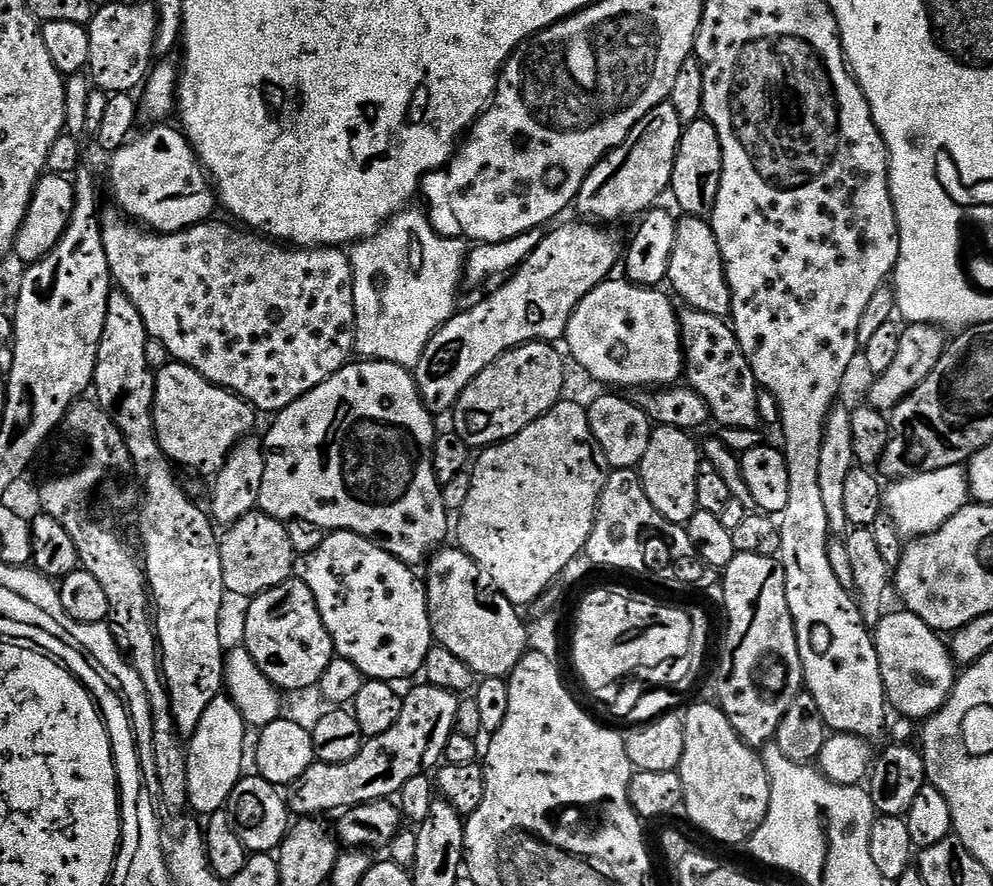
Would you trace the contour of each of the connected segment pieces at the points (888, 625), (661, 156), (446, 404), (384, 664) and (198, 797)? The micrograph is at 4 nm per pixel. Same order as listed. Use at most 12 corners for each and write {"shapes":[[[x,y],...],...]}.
{"shapes":[[[912,612],[874,625],[884,694],[923,722],[958,679],[949,645]],[[671,102],[592,167],[575,211],[647,213],[669,191],[681,131]],[[592,222],[544,235],[497,292],[457,311],[414,369],[451,413],[486,366],[560,342],[622,260]],[[329,531],[305,558],[335,655],[417,675],[428,593],[375,540]],[[227,694],[187,741],[191,811],[219,812],[250,733]]]}

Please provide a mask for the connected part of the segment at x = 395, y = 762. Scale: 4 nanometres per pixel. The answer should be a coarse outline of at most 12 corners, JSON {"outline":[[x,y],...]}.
{"outline":[[420,682],[386,734],[287,789],[297,817],[395,797],[444,760],[461,697]]}

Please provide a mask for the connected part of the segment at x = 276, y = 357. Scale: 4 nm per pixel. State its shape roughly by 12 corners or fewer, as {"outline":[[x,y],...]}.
{"outline":[[101,223],[173,361],[281,412],[353,359],[352,258]]}

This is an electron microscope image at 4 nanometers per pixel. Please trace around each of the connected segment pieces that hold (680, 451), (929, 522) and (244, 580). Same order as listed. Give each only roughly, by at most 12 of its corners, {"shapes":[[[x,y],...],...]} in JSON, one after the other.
{"shapes":[[[653,427],[638,469],[662,518],[698,510],[702,452],[689,433]],[[961,466],[889,483],[902,535],[936,532],[969,500]],[[259,510],[219,537],[224,591],[261,596],[292,572],[285,521]]]}

